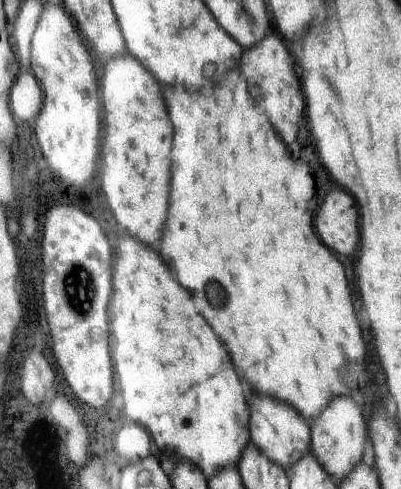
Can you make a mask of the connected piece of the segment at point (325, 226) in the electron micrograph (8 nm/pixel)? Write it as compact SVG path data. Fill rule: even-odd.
M332 189L326 195L314 223L326 247L330 247L334 253L350 257L356 251L360 241L358 209L346 191Z

